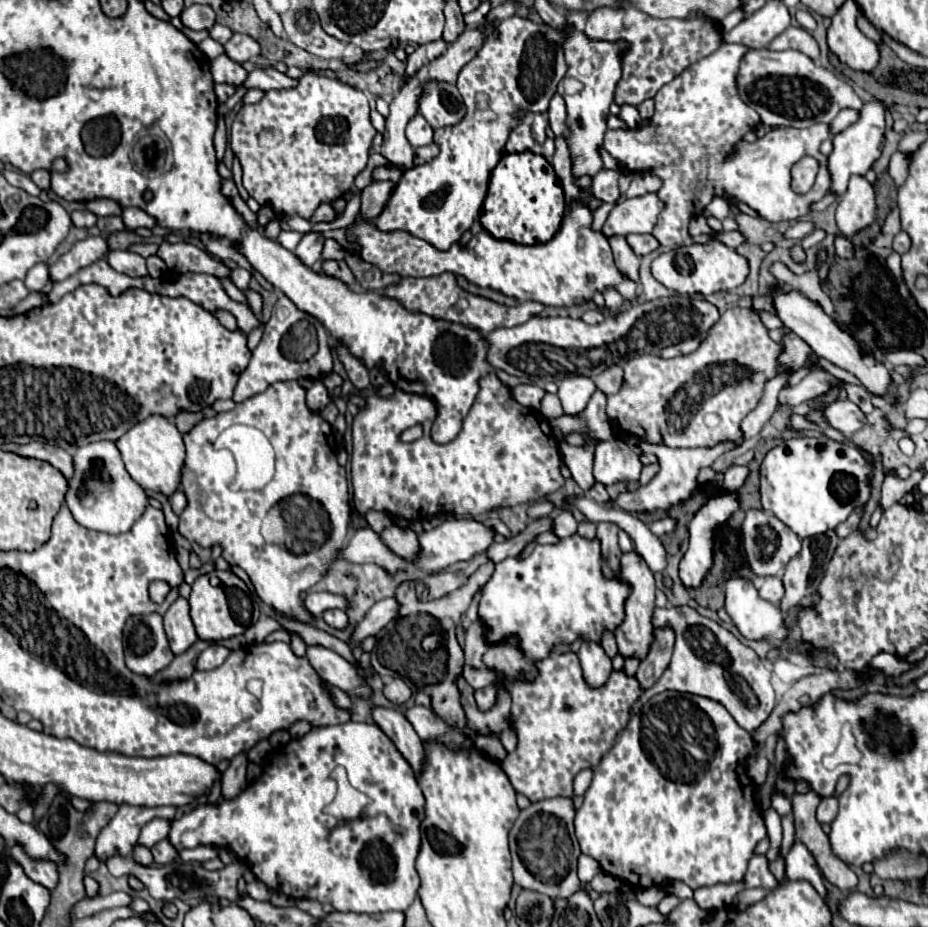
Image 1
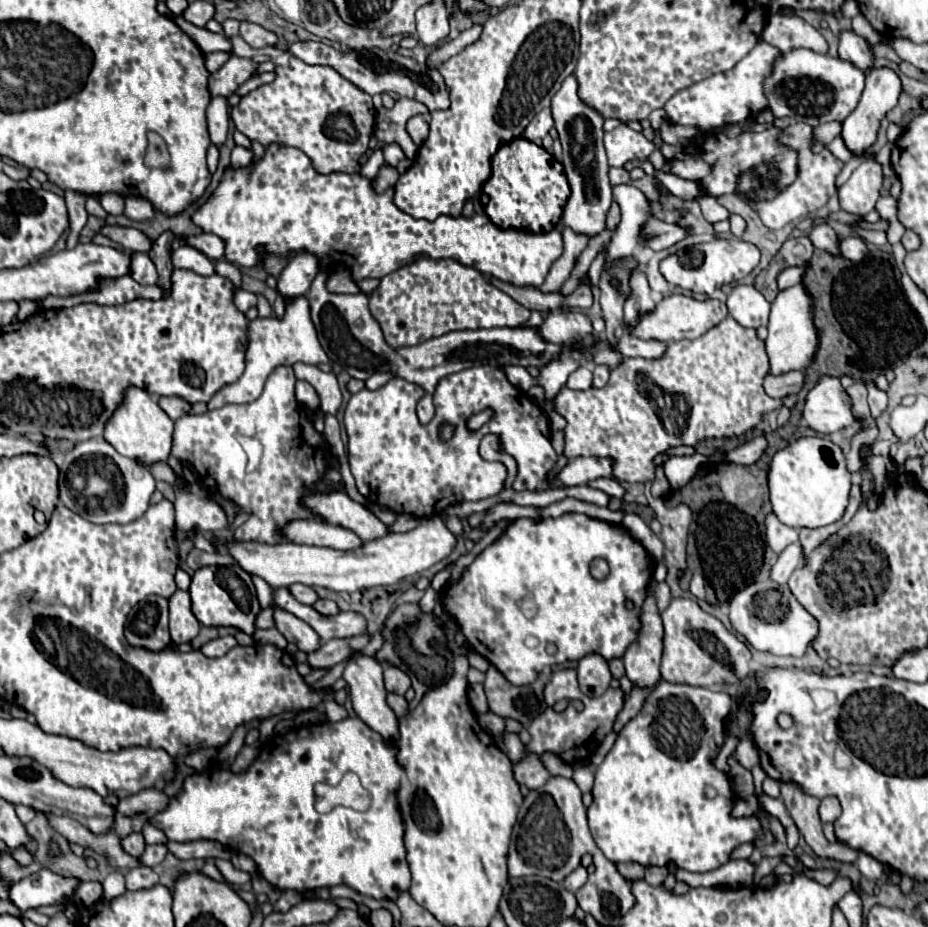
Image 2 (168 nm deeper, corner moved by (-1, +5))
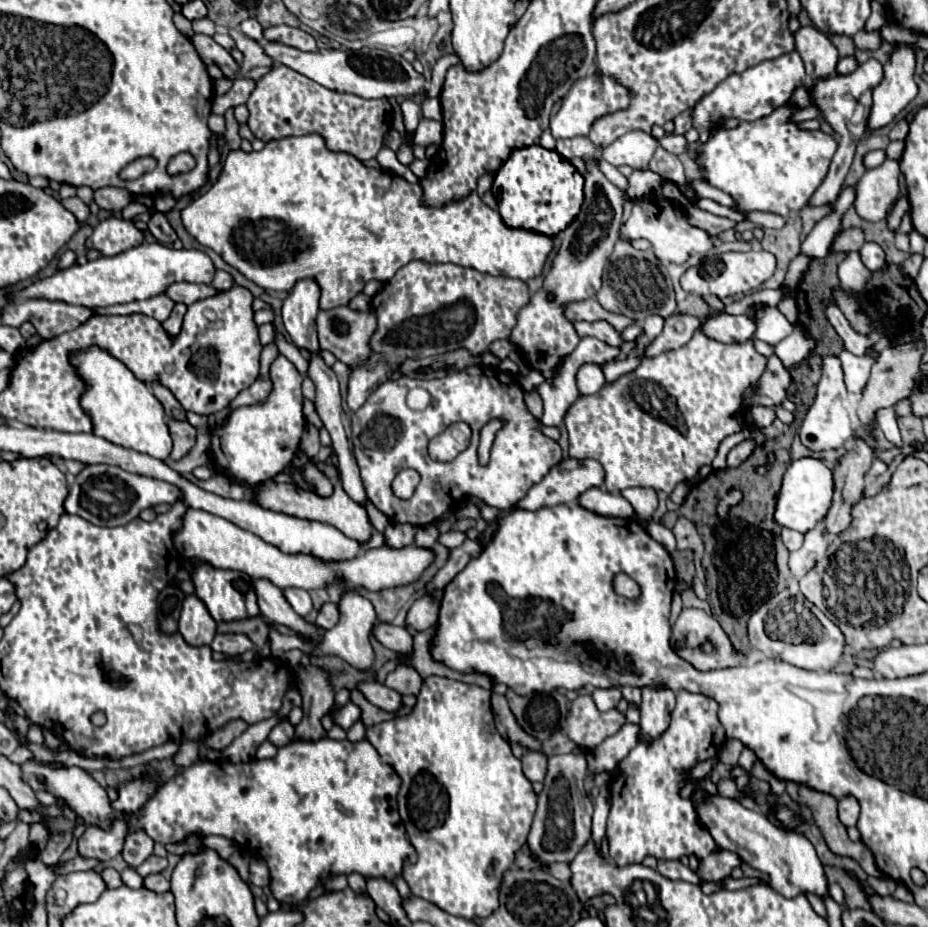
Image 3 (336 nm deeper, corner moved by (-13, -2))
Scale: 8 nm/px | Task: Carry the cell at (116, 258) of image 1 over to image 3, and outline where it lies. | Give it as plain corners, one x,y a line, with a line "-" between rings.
183,282
183,284
173,284
169,290
167,290
167,296
175,302
183,302
183,304
193,304
197,300
203,300
203,298
211,298
219,294
213,286
207,286
207,284
189,284
189,282

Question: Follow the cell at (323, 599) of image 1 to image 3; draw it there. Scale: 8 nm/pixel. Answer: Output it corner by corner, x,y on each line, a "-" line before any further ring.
285,588
283,590
283,596
285,600
289,602
289,606
299,614
299,616
305,616
311,612
313,604
311,604
311,596
307,590
301,590
301,588

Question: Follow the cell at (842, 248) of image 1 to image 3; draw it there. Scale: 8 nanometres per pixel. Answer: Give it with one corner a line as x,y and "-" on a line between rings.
865,242
863,248
859,250
859,254
861,254
863,264
865,264
869,270
873,270
873,272
885,266
885,252
883,252
881,246
875,244
875,242

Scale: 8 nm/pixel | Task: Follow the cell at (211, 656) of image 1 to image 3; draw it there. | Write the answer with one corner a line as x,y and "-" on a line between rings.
217,634
211,648
223,654
243,654
253,648
253,642
245,634

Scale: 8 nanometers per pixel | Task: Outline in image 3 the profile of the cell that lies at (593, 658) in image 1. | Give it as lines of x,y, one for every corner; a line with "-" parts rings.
609,688
609,690
595,690
593,692
593,700
597,704
597,708
601,712
607,712
611,708
617,706
617,702
621,700
621,690
619,688

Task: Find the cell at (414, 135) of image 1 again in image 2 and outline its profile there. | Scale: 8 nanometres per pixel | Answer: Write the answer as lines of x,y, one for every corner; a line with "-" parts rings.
429,113
415,115
415,117
411,117
411,119
407,121
407,133
411,135
411,139
413,139
415,145
421,145
421,143
427,139
429,121
431,121
431,115
429,115

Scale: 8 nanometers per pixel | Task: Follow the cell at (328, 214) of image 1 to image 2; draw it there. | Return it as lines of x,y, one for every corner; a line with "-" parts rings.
269,145
269,147
265,149
265,157
263,157
261,161
257,161
257,165
255,165
253,171
251,171
251,167
245,167
245,169
239,169
239,171
233,171
233,169
227,167
221,185
215,189
215,193
209,197
209,201
203,203
203,205
195,211
193,221
195,221
195,225
199,225
205,233
215,233
215,235
219,235
219,237
225,241
225,257
227,257
227,261
231,261
231,263
235,263
235,265
243,265
243,267
259,265
259,253
255,251
257,245
265,245
265,251
281,253
281,255
285,255
287,251
295,249
295,251
309,251
309,253
315,253
317,257
331,255
331,257
333,257
333,265
339,265
339,267
345,265
345,267
351,271
351,277
353,277
355,281
361,281
361,279
365,279
365,277
377,277
377,279
381,279
381,277
389,275
391,271
397,271
397,269
409,265
409,263
415,261
417,257
431,257
431,259
455,259
455,261
459,261
461,265
467,265
467,267
473,267
473,269
481,271
483,275
491,275
491,277
495,277
495,279
507,281
507,283
517,285
517,287
541,287
543,281
545,281
545,277
547,277
547,273
549,273
549,269
551,269
551,265
553,265
553,261
559,259
561,253
563,253
563,235
561,235
559,229
553,229
553,231
549,231
549,233
527,233
527,231
517,231
517,229
497,229
497,227
491,223
491,219
489,219
487,215
473,215
471,219
465,219
465,217
457,217
457,219
453,219
453,217
439,217
439,221
433,221
433,223
431,223
431,221
413,219
411,215
399,211
399,209
393,205
393,201
391,201
391,189
385,191
383,195
377,195
377,193
373,191
373,187
371,187
371,181
369,181
369,179
363,179
359,173
355,173
355,175
349,175
349,173
319,175
319,173
315,173
315,169
311,167
311,161
309,161
309,157
307,157
303,151
299,151
299,149
283,149
283,147
279,147
279,145

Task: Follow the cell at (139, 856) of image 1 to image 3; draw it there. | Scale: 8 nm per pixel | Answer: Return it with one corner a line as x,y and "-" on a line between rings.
135,830
125,838
125,848
121,856
131,868
143,864
151,854
153,854
153,840
143,830

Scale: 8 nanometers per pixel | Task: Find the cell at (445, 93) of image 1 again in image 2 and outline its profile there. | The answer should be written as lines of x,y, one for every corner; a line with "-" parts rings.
305,41
305,43
293,43
289,47
289,53
299,57
301,61
309,65
329,65
335,71
339,71
343,77
347,77
351,83
361,87
365,93
375,95
375,93
385,93
385,91
395,91
397,95
415,99
423,103
429,111
443,111
449,109
449,89
445,85
443,75
435,67
421,67
415,59
401,57
401,55
387,55
383,51
365,51
365,53
349,53
343,55
335,51
333,47
317,41

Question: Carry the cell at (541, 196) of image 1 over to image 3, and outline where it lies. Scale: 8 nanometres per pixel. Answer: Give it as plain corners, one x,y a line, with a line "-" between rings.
533,144
511,152
509,160
495,172
491,190
499,200
499,214
507,226
557,236
579,214
583,202
583,176
555,150

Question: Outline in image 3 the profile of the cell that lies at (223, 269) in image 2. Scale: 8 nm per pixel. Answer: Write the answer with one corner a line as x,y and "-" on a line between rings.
217,270
215,278
213,278
213,286
219,290
229,290
233,286
233,276
225,270

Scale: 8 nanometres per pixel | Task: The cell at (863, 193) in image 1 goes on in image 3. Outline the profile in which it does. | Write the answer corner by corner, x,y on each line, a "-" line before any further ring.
885,160
881,166
867,170
863,178
857,184
857,198
855,198
855,210
857,214
867,222
879,222
883,220
891,206
895,204
899,196
899,162
897,160

